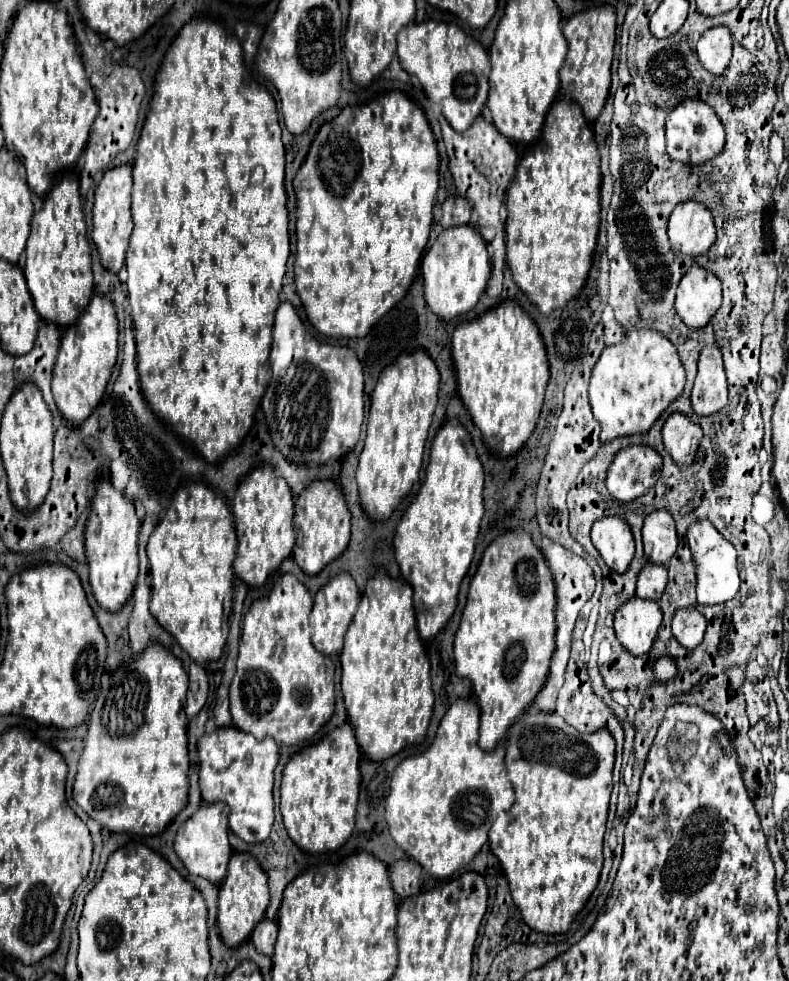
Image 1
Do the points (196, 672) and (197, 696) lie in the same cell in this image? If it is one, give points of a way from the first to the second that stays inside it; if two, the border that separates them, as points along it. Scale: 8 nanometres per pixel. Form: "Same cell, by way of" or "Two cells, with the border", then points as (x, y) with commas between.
Same cell, by way of (203, 686)

